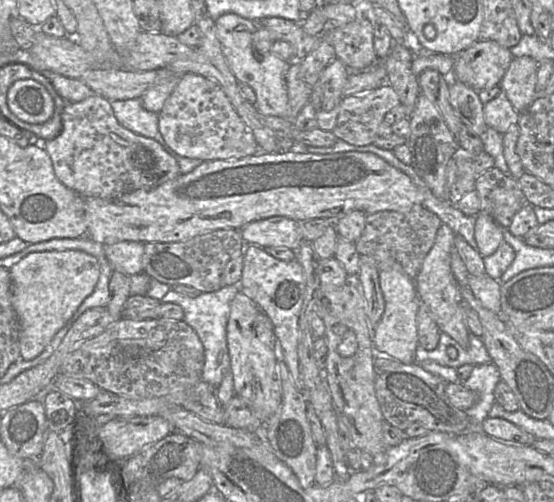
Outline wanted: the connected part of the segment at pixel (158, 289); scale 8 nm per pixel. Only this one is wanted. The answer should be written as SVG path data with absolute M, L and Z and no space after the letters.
M151 280L147 296L155 298L163 302L173 302L180 305L184 310L183 321L190 325L199 336L204 347L204 367L202 372L202 380L207 382L216 392L223 381L227 372L230 372L230 356L227 346L226 327L230 315L231 302L235 295L241 291L240 284L220 287L214 292L204 292L199 296L192 298L174 292L170 286Z

